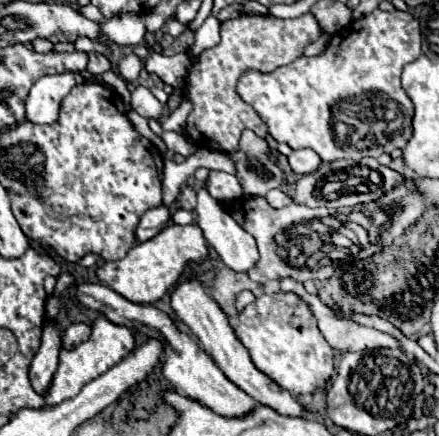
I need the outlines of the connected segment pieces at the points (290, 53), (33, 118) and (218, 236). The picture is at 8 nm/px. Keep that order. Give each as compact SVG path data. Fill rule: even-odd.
M244 14L236 20L228 20L222 24L220 36L222 42L214 48L208 48L200 54L198 62L188 70L186 94L190 96L194 108L188 116L186 134L200 148L232 152L240 140L240 132L250 128L258 136L266 136L266 124L254 112L250 104L246 104L238 92L236 84L246 70L258 72L274 72L278 66L290 64L302 56L302 48L320 36L320 26L312 14L304 14L294 20L282 20L276 16L250 16Z
M62 72L54 76L42 76L40 80L36 80L26 98L26 118L34 124L56 122L60 100L76 84L80 84L78 72Z
M206 188L198 190L198 204L196 204L196 212L198 212L198 226L202 228L208 244L220 254L222 262L236 270L236 272L248 272L256 266L258 262L258 250L256 250L256 242L252 240L252 236L248 232L244 232L244 228L240 228L238 222L234 222L234 218L230 214L226 214L222 210L222 206L218 204L218 200L214 200Z

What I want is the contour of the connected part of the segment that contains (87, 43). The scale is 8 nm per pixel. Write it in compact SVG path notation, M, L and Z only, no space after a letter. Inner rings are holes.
M82 36L82 38L78 38L74 46L76 46L76 50L78 50L78 52L92 52L92 50L94 50L94 52L102 52L102 54L106 54L106 52L108 52L108 46L106 46L106 44L92 42L90 38L84 38L84 36Z

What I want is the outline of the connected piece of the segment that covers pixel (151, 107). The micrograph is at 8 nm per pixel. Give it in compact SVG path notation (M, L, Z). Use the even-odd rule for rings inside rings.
M138 86L134 92L132 92L132 102L130 102L132 110L138 112L140 116L144 118L154 118L154 120L160 120L164 116L164 106L152 96L152 92L144 86Z

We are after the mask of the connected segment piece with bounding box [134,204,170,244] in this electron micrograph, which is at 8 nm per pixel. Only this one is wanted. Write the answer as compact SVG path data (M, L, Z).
M162 204L162 206L158 206L158 208L148 210L148 212L140 218L140 222L138 222L136 230L134 230L134 234L136 234L136 244L154 238L160 230L166 228L166 222L168 222L168 220L170 220L170 208L168 208L168 206Z

